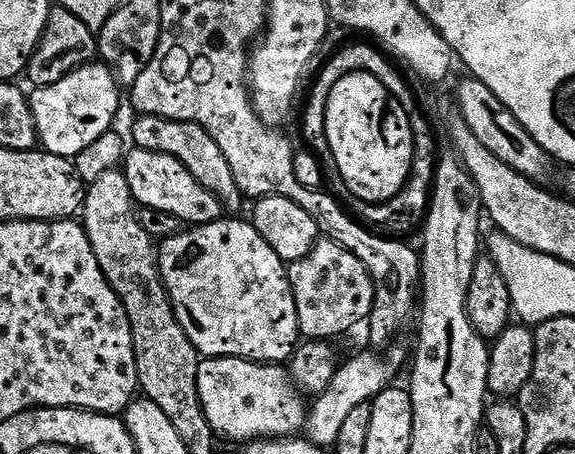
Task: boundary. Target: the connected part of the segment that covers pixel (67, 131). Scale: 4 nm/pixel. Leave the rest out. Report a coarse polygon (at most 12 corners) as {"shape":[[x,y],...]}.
{"shape":[[101,63],[29,94],[41,148],[78,157],[111,132],[120,86]]}

